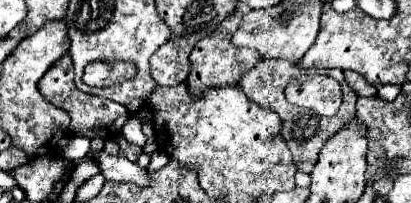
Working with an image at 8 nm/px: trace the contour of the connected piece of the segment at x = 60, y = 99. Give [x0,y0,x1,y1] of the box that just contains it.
[38,54,128,140]

